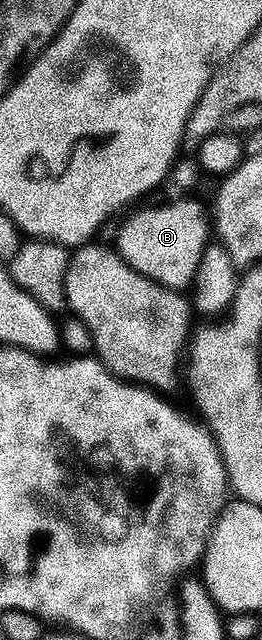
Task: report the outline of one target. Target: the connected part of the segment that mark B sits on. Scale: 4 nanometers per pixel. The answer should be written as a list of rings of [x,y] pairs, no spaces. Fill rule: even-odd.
[[[193,197],[177,198],[181,199],[165,203],[162,207],[145,207],[135,212],[118,229],[115,250],[140,275],[146,275],[162,287],[185,289],[192,284],[199,261],[210,242],[211,223],[207,218],[207,207],[203,204],[189,199]]]

